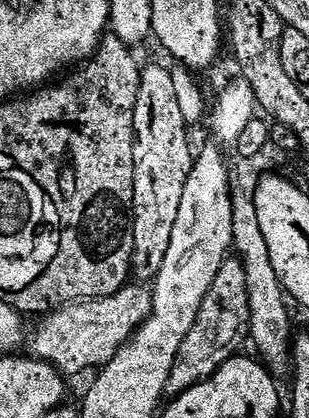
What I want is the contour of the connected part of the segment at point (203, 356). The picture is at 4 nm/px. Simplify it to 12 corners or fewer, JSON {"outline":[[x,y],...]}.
{"outline":[[230,256],[172,364],[166,394],[208,380],[250,338],[248,278]]}

